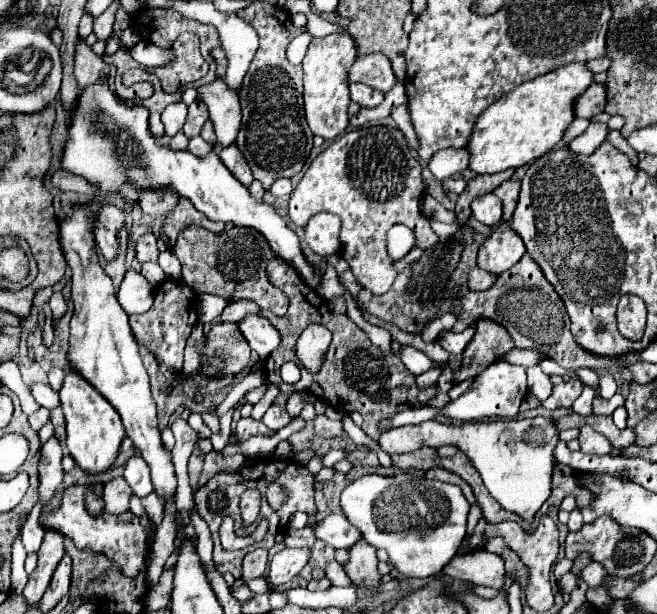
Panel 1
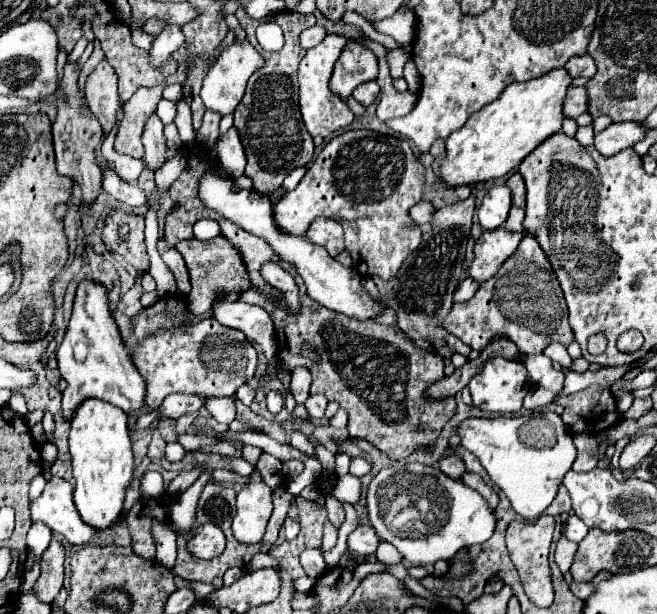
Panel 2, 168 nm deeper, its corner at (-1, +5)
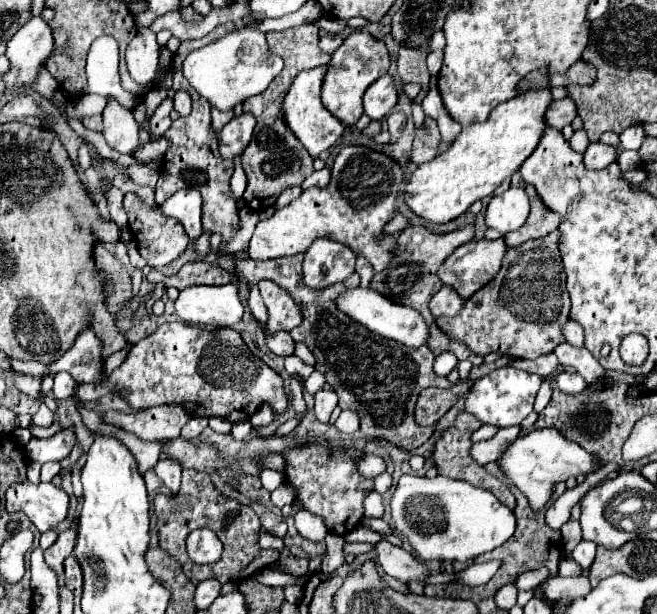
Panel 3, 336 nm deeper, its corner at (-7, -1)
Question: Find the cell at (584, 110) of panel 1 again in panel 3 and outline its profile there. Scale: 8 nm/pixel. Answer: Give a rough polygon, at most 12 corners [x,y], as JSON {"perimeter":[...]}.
{"perimeter":[[569,97],[547,107],[547,125],[561,131],[577,115]]}

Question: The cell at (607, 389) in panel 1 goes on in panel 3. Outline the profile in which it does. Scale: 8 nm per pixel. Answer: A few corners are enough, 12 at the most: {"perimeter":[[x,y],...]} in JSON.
{"perimeter":[[573,319],[563,325],[571,345],[583,347],[583,327]]}

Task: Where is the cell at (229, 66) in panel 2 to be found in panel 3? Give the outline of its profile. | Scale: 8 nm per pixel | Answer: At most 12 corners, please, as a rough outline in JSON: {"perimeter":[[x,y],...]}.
{"perimeter":[[235,29],[195,49],[183,75],[219,111],[281,73],[265,33]]}

